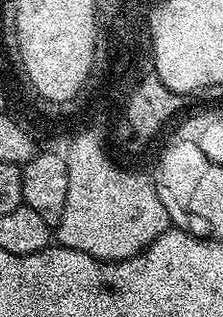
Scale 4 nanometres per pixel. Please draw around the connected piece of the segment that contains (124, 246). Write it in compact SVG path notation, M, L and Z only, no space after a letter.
M93 135L77 137L71 156L68 204L54 228L59 247L82 250L95 260L125 260L150 247L169 227L166 206L158 198L151 175L142 178L116 171L101 155Z

